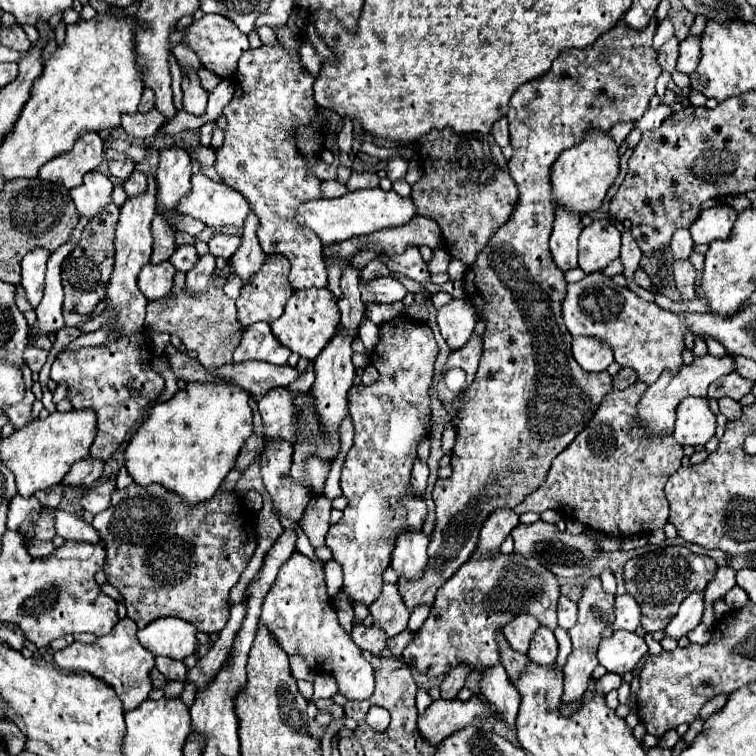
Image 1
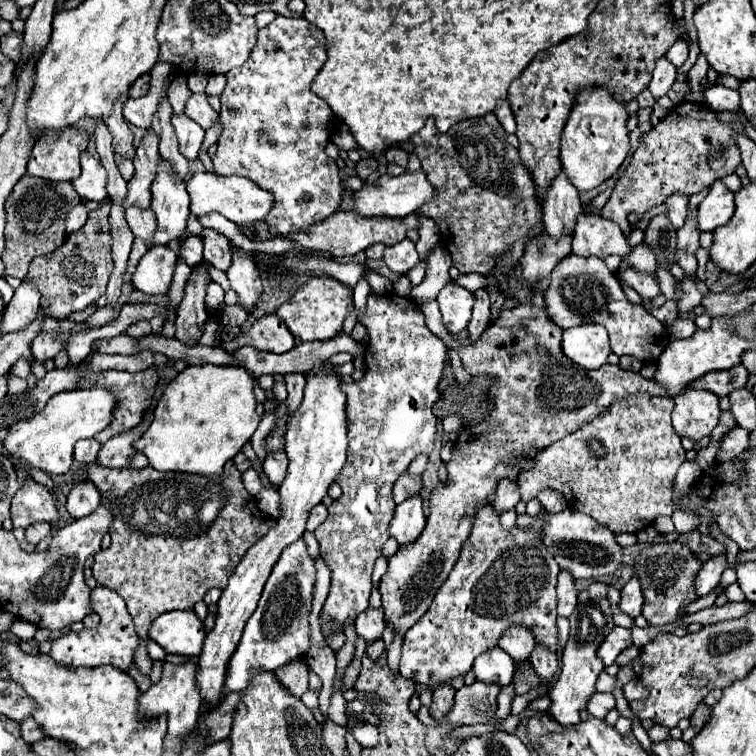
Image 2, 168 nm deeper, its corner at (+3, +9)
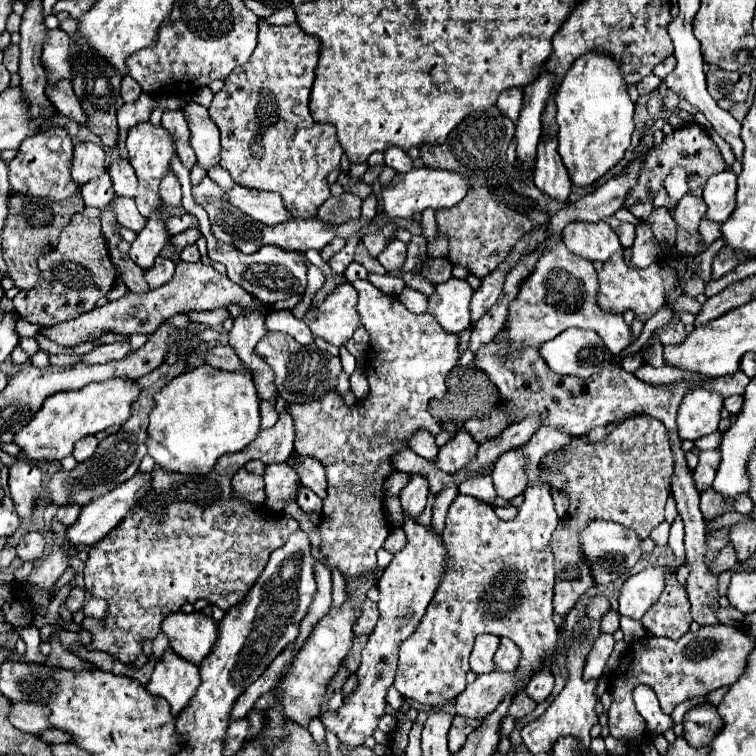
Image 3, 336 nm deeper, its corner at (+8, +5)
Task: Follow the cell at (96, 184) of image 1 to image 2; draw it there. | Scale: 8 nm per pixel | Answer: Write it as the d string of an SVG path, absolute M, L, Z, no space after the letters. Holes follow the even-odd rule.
M84 152L80 156L82 160L82 174L72 180L72 186L76 188L76 192L84 198L84 200L96 200L96 202L104 202L106 200L106 170L104 166L94 160L88 152Z

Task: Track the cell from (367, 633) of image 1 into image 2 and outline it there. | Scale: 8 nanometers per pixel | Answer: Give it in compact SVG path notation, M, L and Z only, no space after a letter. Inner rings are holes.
M368 608L364 610L358 618L356 618L356 632L358 636L366 638L368 642L380 640L382 632L384 632L384 610L378 608Z

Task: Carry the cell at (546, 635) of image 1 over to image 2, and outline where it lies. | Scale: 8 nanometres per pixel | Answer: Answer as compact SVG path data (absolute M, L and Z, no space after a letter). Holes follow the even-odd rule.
M536 644L530 654L530 664L538 672L540 678L552 678L558 670L558 656L550 648L544 648L544 644Z

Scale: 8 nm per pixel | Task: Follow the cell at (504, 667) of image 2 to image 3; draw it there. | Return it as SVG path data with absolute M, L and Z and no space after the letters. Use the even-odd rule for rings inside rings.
M479 634L475 638L475 646L471 652L471 670L475 674L487 674L487 672L495 670L493 656L499 648L499 640L501 638L493 636L493 634Z

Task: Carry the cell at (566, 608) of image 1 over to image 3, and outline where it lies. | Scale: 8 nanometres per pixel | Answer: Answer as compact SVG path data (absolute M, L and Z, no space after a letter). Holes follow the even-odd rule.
M641 414L625 420L605 438L605 442L589 444L581 438L575 438L565 446L567 452L569 448L573 454L561 472L569 478L565 492L571 498L571 506L551 536L551 552L555 556L553 608L561 616L567 616L579 596L585 594L579 532L591 520L605 518L623 522L623 518L629 518L629 528L633 528L641 538L647 538L651 530L663 522L663 508L671 492L673 476L673 456L667 430L663 422L651 416Z

